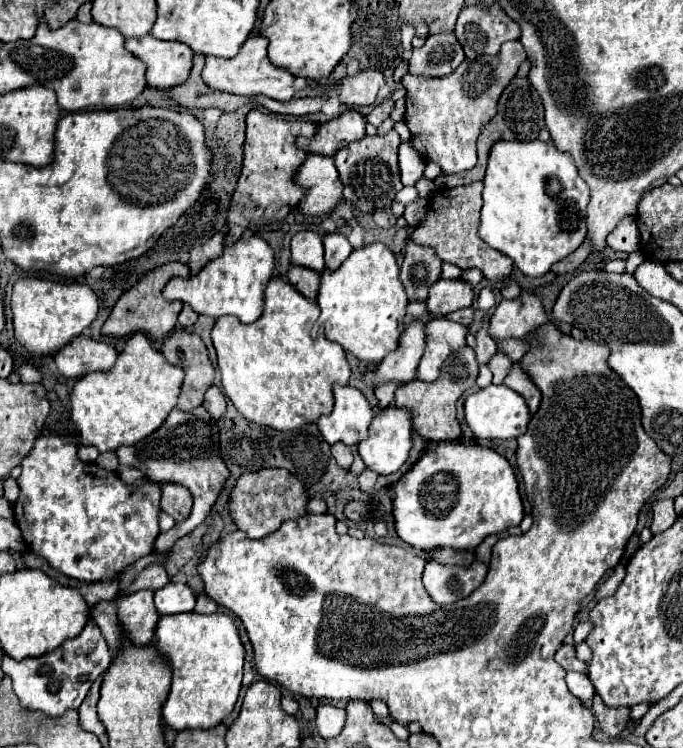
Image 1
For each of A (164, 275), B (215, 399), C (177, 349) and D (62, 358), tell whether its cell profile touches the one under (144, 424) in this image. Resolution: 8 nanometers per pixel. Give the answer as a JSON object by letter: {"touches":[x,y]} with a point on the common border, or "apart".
{"A":{"touches":[143,333]},"B":"apart","C":{"touches":[174,364]},"D":{"touches":[100,370]}}

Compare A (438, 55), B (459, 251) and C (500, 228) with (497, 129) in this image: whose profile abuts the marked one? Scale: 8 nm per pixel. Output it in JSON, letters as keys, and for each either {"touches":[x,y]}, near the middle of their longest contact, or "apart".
{"A":"apart","B":{"touches":[460,185]},"C":{"touches":[503,140]}}

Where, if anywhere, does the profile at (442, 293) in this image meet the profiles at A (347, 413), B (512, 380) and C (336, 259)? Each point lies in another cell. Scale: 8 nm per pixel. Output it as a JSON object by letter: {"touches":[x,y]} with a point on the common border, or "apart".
{"A":"apart","B":"apart","C":"apart"}

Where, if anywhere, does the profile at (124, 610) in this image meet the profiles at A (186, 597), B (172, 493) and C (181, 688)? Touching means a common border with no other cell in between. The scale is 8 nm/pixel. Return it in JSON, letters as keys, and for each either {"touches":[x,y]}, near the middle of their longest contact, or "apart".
{"A":{"touches":[154,604]},"B":"apart","C":{"touches":[155,629]}}

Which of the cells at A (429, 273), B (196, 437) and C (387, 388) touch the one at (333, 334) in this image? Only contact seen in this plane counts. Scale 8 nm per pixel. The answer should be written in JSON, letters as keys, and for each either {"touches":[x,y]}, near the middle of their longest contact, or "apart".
{"A":{"touches":[403,284]},"B":"apart","C":"apart"}

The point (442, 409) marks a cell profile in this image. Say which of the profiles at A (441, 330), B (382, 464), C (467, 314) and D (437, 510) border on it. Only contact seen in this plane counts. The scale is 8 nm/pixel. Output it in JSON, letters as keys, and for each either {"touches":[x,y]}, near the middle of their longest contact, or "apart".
{"A":{"touches":[440,367]},"B":{"touches":[409,413]},"C":"apart","D":{"touches":[449,440]}}

